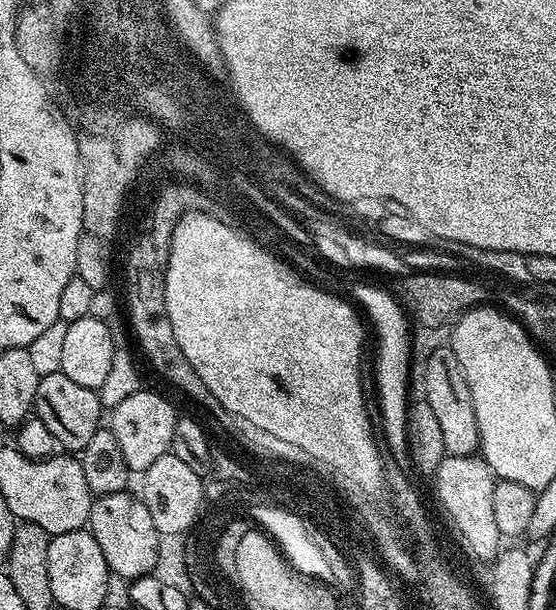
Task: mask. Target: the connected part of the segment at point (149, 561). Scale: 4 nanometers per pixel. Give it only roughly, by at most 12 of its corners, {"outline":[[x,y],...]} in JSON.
{"outline":[[99,495],[87,529],[115,577],[153,573],[160,535],[143,497]]}

